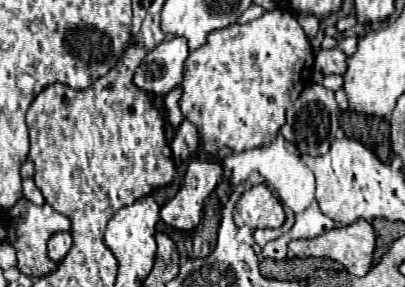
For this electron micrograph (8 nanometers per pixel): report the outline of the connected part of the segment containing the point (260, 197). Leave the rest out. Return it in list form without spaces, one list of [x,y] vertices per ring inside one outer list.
[[[253,185],[249,191],[245,191],[235,205],[233,217],[237,227],[247,225],[251,229],[281,227],[285,221],[283,207],[267,185]]]

